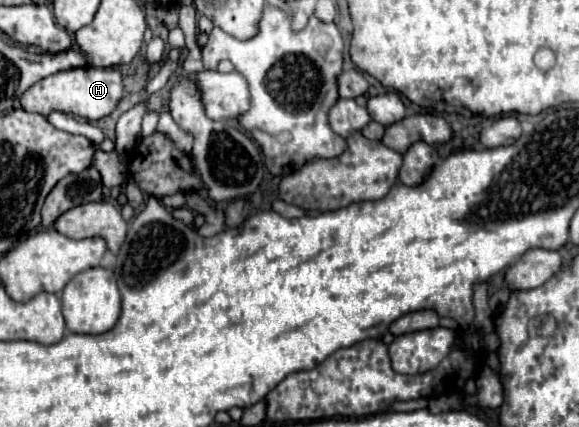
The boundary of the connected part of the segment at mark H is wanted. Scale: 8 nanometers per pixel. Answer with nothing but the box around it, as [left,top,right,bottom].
[20,67,124,121]

